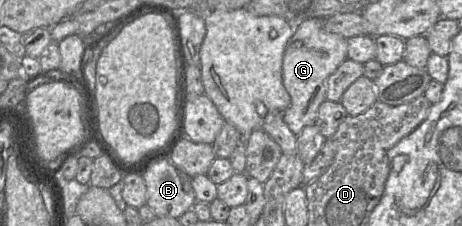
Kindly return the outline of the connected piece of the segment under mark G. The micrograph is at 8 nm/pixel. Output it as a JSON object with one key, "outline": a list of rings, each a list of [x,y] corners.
{"outline":[[[310,17],[295,23],[294,34],[289,40],[283,56],[282,79],[291,98],[290,106],[284,111],[284,121],[296,136],[304,127],[315,123],[319,106],[326,100],[328,78],[347,59],[347,39],[342,35],[327,31],[324,28],[323,19]]]}

